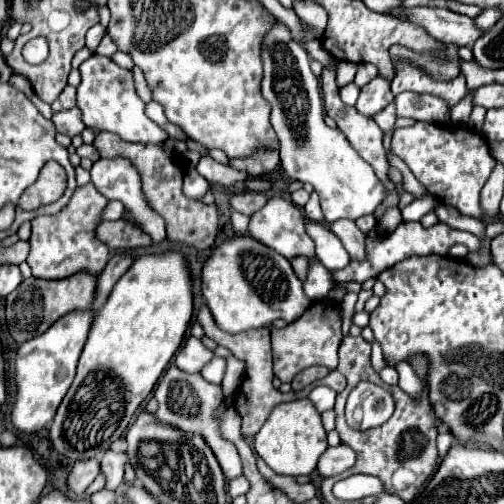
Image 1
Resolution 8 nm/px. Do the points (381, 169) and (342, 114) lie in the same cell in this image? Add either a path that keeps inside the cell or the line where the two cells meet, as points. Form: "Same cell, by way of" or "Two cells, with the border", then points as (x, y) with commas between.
Same cell, by way of (375, 149)

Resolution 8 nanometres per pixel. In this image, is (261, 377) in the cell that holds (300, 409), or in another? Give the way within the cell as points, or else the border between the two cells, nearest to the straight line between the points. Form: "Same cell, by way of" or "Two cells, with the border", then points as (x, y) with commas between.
Two cells, with the border (253, 439), (277, 404), (308, 397)

